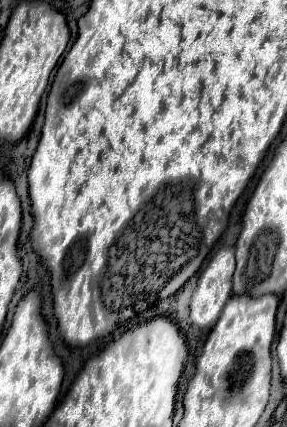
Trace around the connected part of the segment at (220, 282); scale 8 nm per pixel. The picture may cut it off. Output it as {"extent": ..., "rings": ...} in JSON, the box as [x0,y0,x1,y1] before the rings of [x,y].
{"extent":[190,246,234,328],"rings":[[[222,246],[208,262],[208,266],[202,270],[198,278],[198,286],[192,294],[190,302],[190,322],[198,328],[212,328],[226,304],[226,300],[232,296],[232,274],[234,274],[234,248],[232,246]]]}

